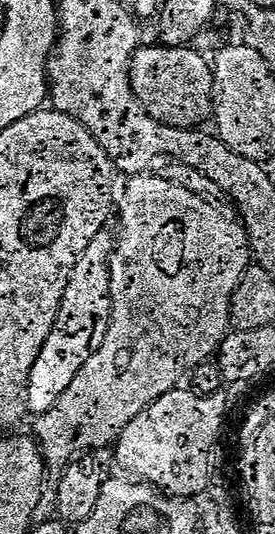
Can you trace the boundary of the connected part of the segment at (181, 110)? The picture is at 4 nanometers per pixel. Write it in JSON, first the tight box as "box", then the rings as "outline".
{"box":[130,46,214,129],"outline":[[[140,46],[130,59],[132,94],[150,118],[167,127],[195,129],[192,120],[207,125],[214,112],[213,65],[203,60],[192,46],[145,48]]]}

